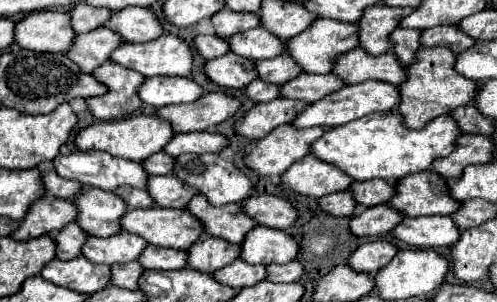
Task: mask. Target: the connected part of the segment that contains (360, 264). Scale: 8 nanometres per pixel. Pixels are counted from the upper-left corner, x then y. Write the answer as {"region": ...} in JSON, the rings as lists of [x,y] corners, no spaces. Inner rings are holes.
{"region":[[[375,240],[375,242],[367,242],[361,244],[349,258],[349,266],[355,272],[367,272],[367,274],[375,274],[379,268],[383,268],[387,262],[391,262],[393,254],[397,252],[397,248],[387,242],[387,240]]]}

